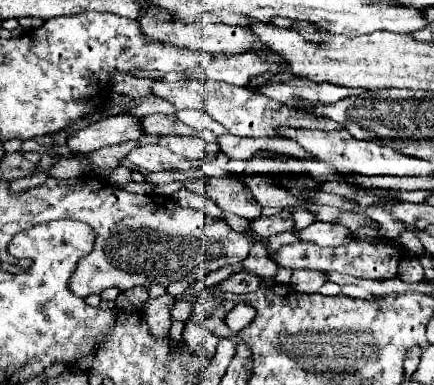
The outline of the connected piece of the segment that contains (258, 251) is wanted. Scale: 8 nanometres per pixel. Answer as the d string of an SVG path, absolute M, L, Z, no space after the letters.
M261 244L253 246L243 265L242 272L254 273L264 278L274 278L279 272L279 267L268 258L267 250Z

